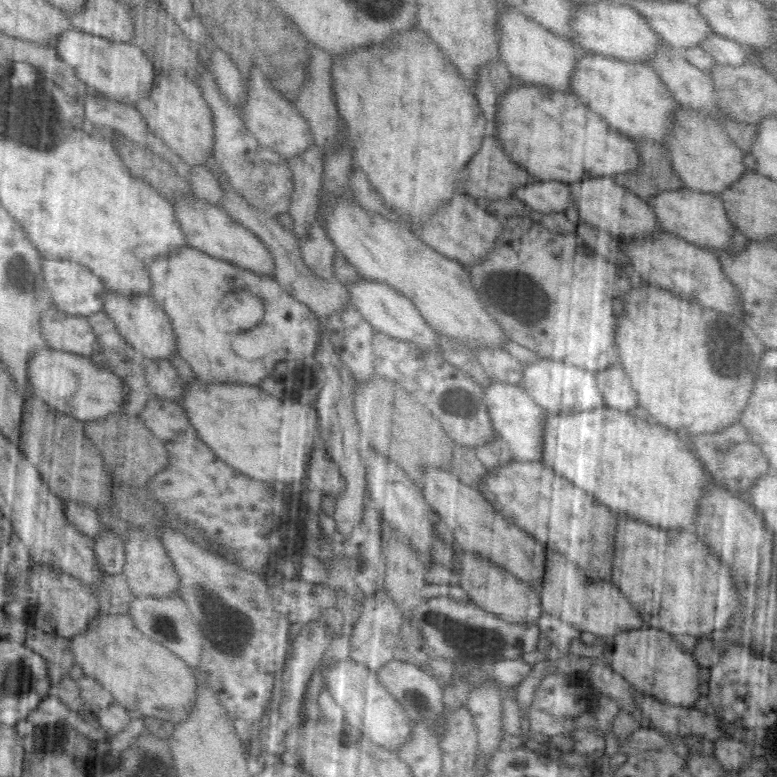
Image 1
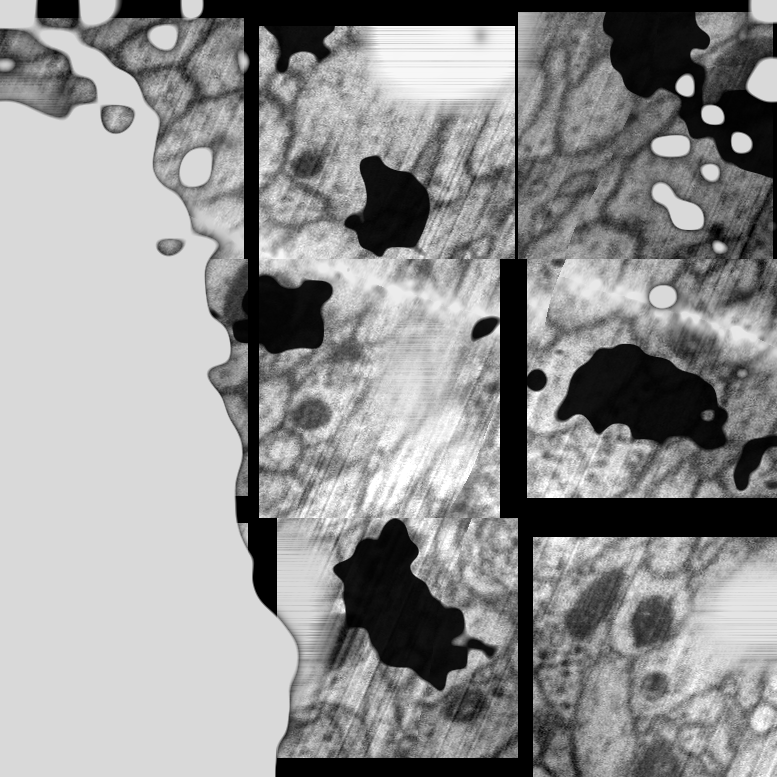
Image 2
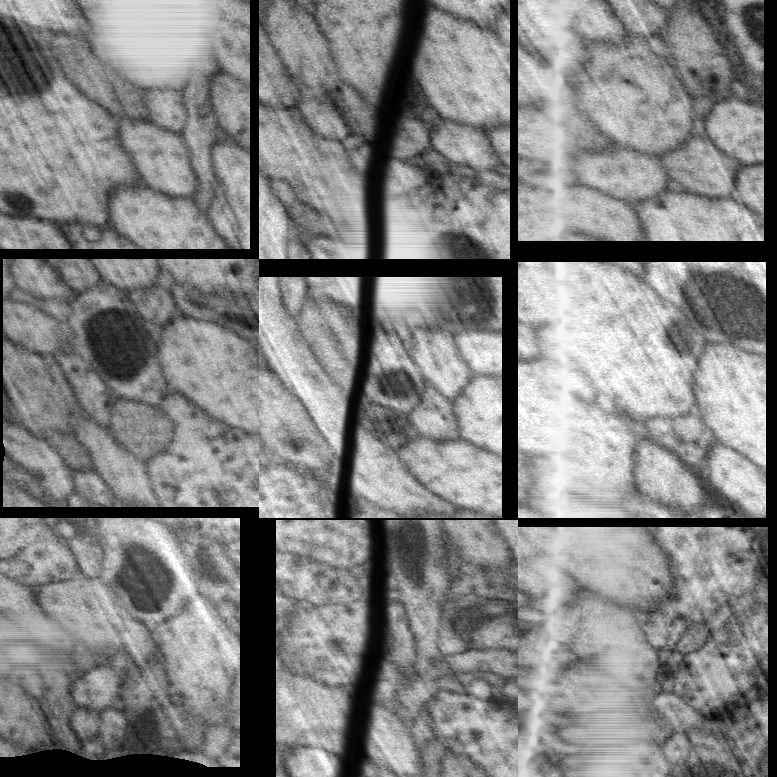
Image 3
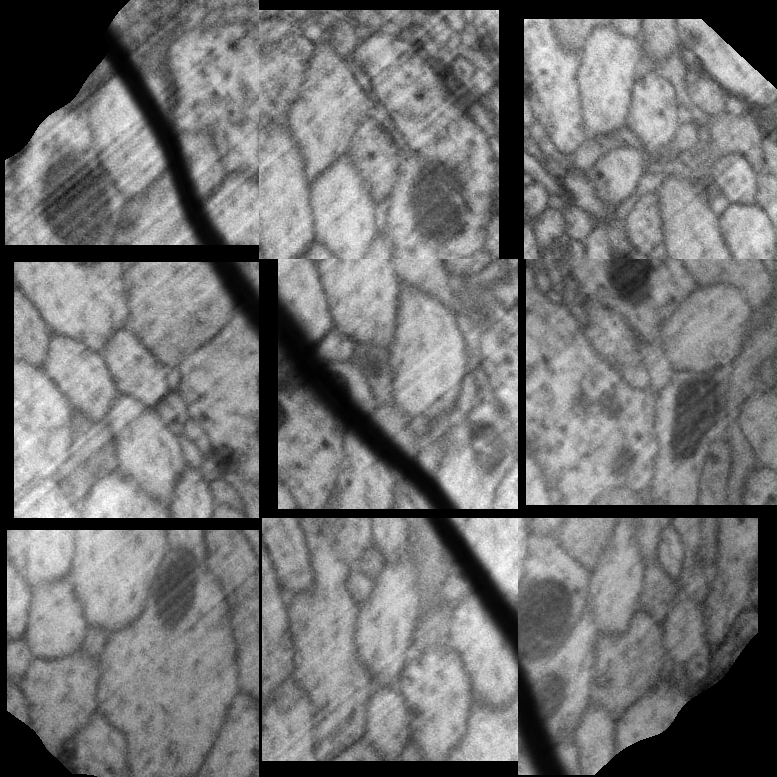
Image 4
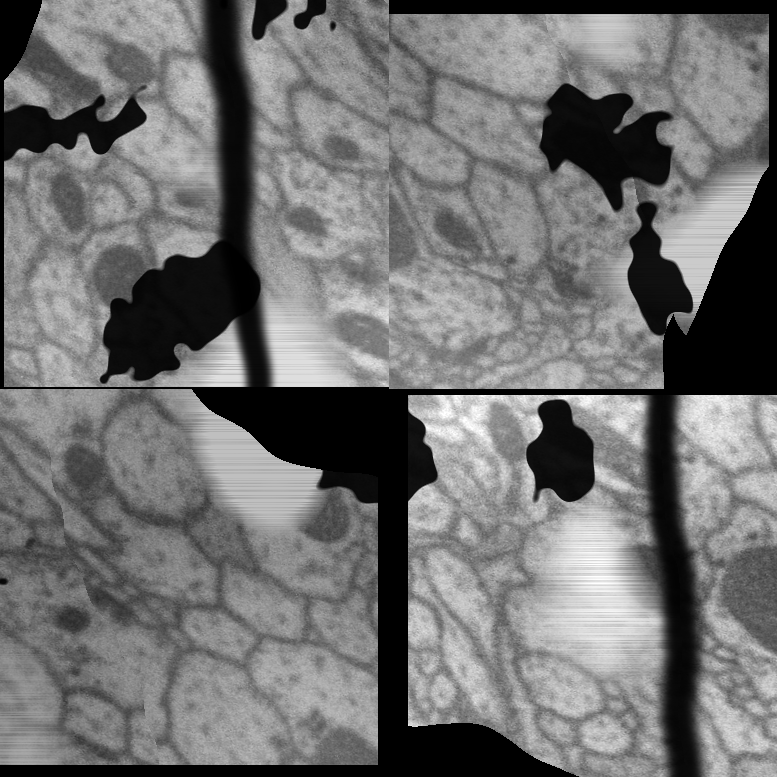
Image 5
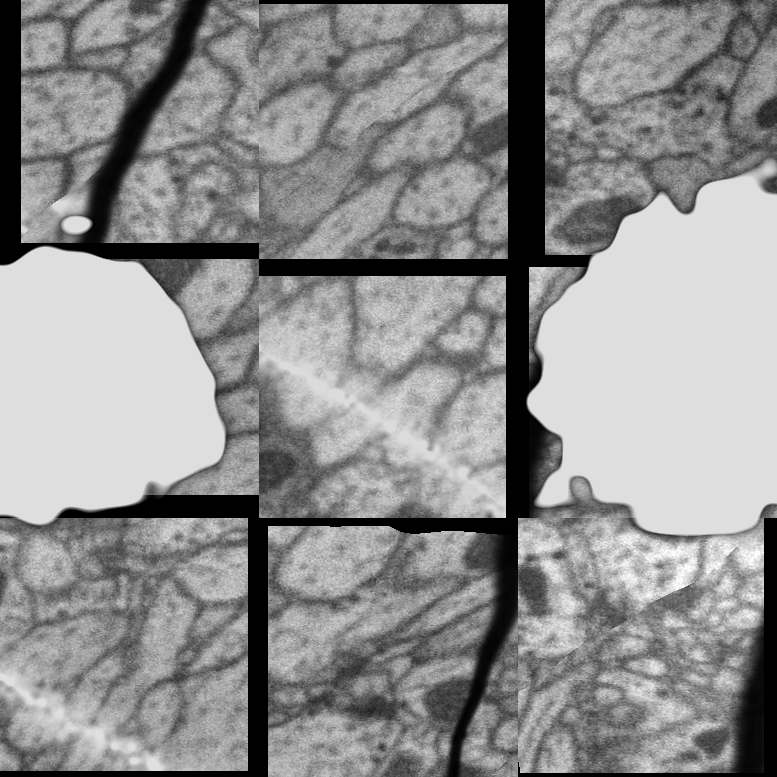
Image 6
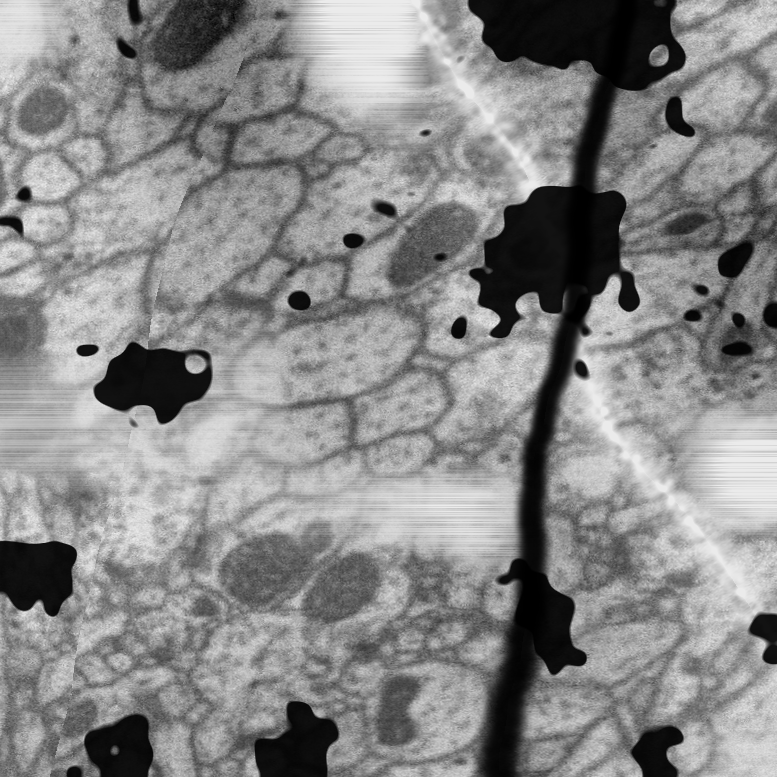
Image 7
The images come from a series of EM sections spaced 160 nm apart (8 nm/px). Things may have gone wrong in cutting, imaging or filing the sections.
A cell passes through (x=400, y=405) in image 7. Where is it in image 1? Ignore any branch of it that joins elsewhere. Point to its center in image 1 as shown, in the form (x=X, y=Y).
(x=530, y=494)

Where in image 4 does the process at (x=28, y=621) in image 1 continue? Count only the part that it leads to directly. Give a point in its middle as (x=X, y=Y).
(x=771, y=499)

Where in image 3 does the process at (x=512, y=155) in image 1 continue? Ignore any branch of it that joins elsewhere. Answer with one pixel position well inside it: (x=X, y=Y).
(x=470, y=78)

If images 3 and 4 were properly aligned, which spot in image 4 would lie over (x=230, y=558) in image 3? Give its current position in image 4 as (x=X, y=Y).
(x=628, y=355)

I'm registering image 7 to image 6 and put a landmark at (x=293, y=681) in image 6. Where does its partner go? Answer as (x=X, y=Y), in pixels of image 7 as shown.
(x=322, y=140)

